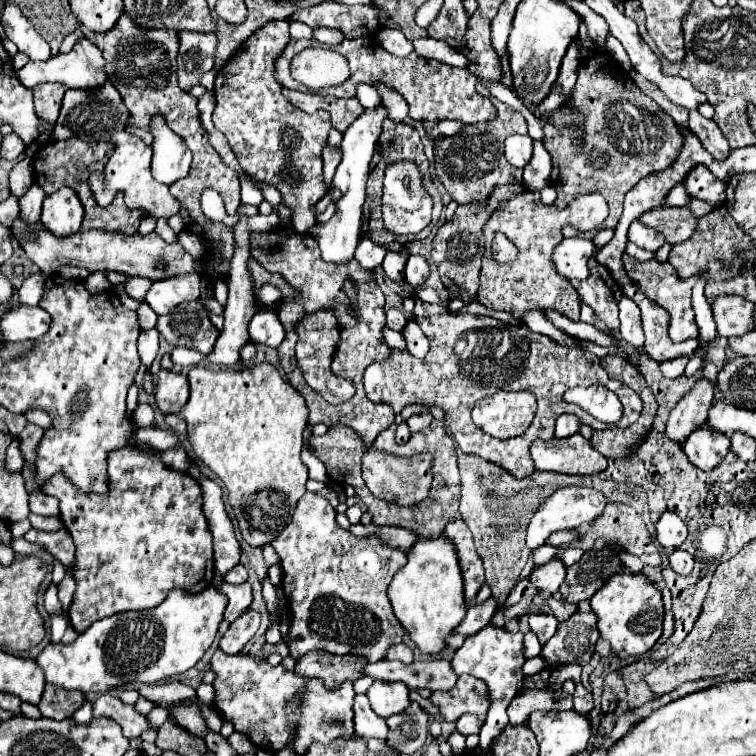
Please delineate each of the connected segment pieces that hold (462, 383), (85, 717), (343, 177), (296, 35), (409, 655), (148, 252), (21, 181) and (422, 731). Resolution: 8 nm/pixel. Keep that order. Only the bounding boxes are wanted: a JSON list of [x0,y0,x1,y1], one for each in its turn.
[[363,313,643,479],[71,701,91,723],[309,107,387,263],[291,23,313,39],[387,643,413,663],[11,217,193,281],[9,157,33,199],[387,703,429,755]]

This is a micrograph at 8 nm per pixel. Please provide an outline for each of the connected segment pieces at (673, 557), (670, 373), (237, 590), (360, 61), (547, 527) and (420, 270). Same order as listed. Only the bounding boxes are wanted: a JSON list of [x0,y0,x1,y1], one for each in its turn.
[[669,549,693,575],[661,357,689,377],[213,573,253,621],[325,37,497,123],[527,487,607,549],[405,255,429,287]]

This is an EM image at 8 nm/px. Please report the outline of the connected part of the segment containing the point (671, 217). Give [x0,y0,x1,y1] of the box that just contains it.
[641,207,697,243]

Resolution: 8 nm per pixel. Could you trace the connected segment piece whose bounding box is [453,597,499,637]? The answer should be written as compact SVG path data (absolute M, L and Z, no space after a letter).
M489 597L489 599L487 599L485 603L481 603L481 605L471 605L471 607L467 609L467 615L465 615L463 623L459 623L459 625L457 625L457 631L453 631L453 633L461 633L461 635L465 635L465 637L479 633L483 627L489 625L489 621L491 621L491 617L495 615L497 607L499 607L499 601L493 599L493 597Z

